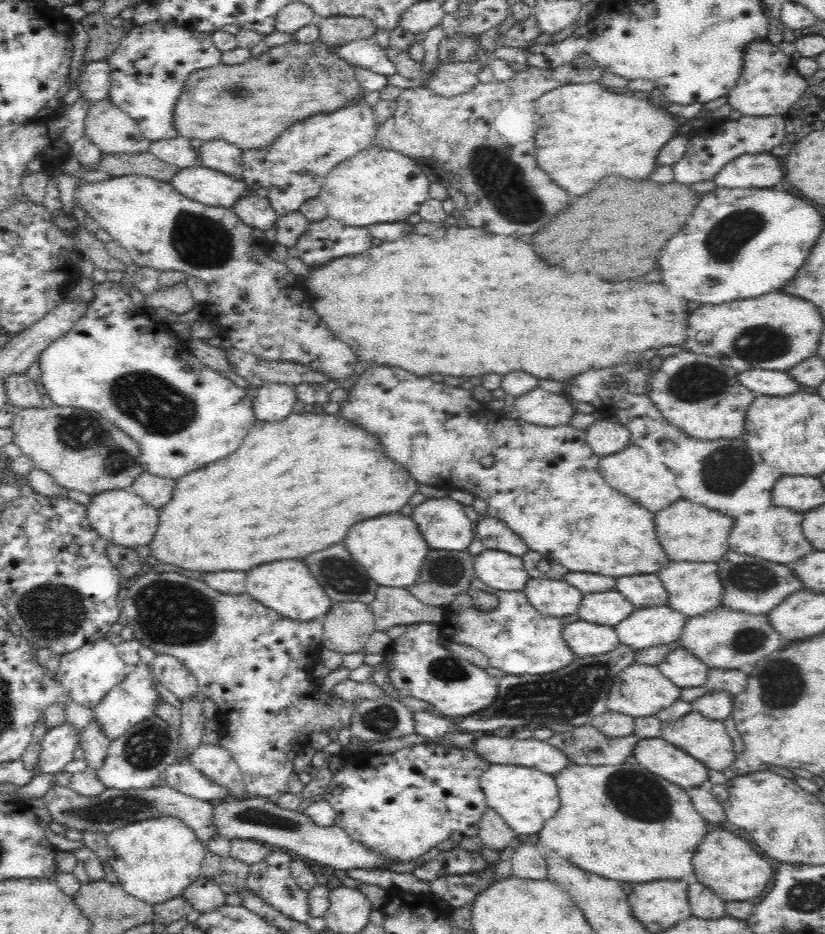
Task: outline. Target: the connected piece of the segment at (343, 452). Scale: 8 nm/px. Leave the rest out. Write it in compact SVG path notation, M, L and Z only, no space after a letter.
M296 409L288 418L280 422L257 422L252 426L252 430L244 435L240 446L232 451L225 458L221 458L216 462L211 462L198 470L189 471L181 478L175 481L175 488L172 492L172 499L159 509L159 522L157 530L152 534L152 541L147 545L150 549L150 556L153 556L159 563L174 565L182 570L192 572L215 573L224 570L236 570L236 572L245 572L252 570L254 566L266 564L266 562L274 562L274 560L294 560L294 558L304 558L312 552L324 550L332 544L338 544L344 536L346 530L356 524L362 522L366 518L374 518L380 514L390 514L390 512L398 512L402 506L408 502L414 493L417 492L416 480L412 480L410 474L402 465L396 466L396 462L384 456L380 443L376 443L376 437L368 435L364 429L356 427L340 417L340 415L315 414L310 409Z

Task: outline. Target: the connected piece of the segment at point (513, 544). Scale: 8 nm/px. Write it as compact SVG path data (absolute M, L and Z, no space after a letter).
M484 515L475 530L475 536L479 538L478 547L482 549L500 550L506 554L522 557L529 551L520 537L516 536L498 518Z

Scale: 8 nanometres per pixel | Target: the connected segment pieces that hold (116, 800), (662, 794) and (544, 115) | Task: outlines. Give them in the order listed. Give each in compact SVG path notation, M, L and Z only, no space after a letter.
M53 782L42 796L42 800L48 809L51 823L61 824L68 830L78 830L82 834L94 831L107 835L113 830L133 822L140 822L144 818L160 816L179 818L194 830L197 837L204 843L217 834L217 826L213 821L214 803L186 796L166 785L164 788L150 787L142 790L106 788L96 796L82 796L68 785L62 786Z
M638 761L612 766L570 764L562 768L554 780L558 784L560 810L544 824L538 836L544 846L560 852L568 862L602 878L622 882L650 882L664 878L680 880L692 872L692 854L702 842L706 830L704 820L696 814L687 790L650 772Z
M589 82L559 86L536 101L537 118L542 120L534 142L536 162L566 192L582 196L608 174L630 180L646 178L654 170L662 146L675 137L676 116L668 114L674 111L656 109L624 94Z

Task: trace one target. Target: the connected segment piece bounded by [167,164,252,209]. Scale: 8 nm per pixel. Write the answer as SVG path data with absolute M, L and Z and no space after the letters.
M202 164L178 170L167 182L186 198L225 209L230 209L236 200L252 191L244 180L230 178Z

